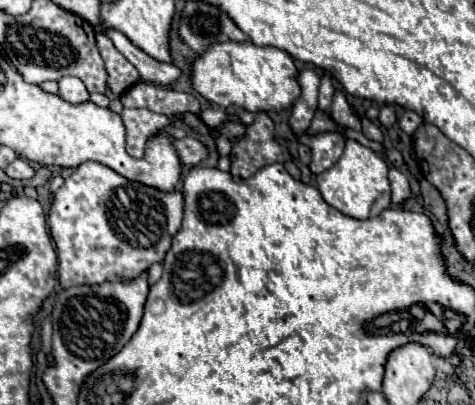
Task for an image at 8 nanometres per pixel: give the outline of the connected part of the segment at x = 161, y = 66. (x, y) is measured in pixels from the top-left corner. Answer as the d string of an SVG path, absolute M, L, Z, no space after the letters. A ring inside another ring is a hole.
M104 27L102 33L114 43L114 47L138 69L140 77L144 81L152 81L152 83L160 83L160 85L170 85L178 79L180 69L170 65L170 63L162 63L156 61L154 57L146 55L142 49L138 49L126 35L122 35L120 31L112 29L112 27Z

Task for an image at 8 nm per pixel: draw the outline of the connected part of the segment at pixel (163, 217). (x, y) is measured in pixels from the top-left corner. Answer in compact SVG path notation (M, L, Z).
M86 161L76 167L76 171L64 181L56 191L48 223L50 235L58 249L58 279L62 287L72 285L100 285L106 281L128 283L140 273L148 271L152 263L162 263L168 253L174 235L182 227L184 197L178 189L160 191L136 181L128 181L110 167L94 161Z

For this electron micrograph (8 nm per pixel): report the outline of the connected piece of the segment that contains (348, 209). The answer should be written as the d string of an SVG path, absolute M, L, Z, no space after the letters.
M346 141L340 161L332 169L318 175L316 183L324 201L352 219L370 219L390 207L390 179L386 161L356 141Z

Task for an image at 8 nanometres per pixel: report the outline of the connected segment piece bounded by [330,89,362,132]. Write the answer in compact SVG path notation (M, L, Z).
M340 89L334 93L334 101L332 101L332 107L330 107L330 117L342 127L350 127L350 129L358 132L362 130L361 122L352 115L350 105L346 101L346 95Z

